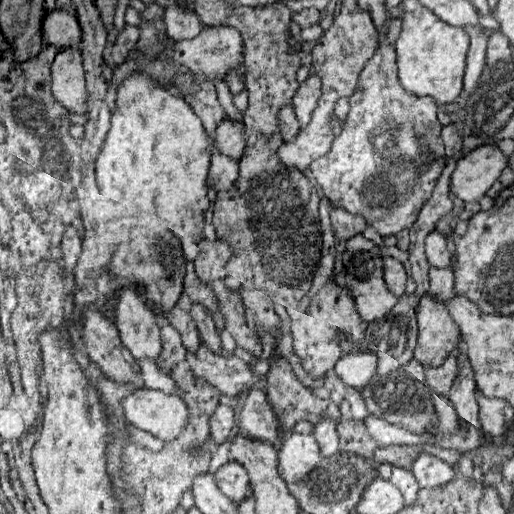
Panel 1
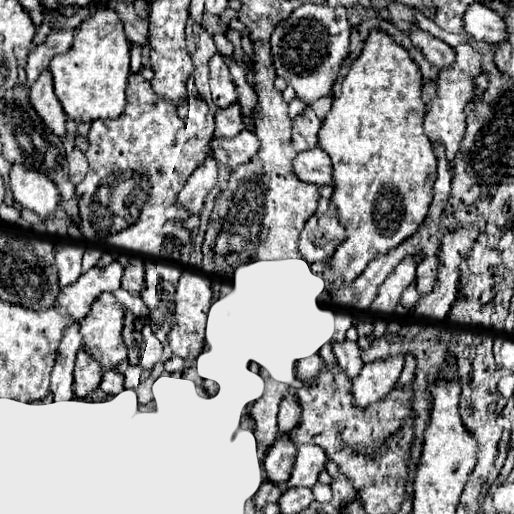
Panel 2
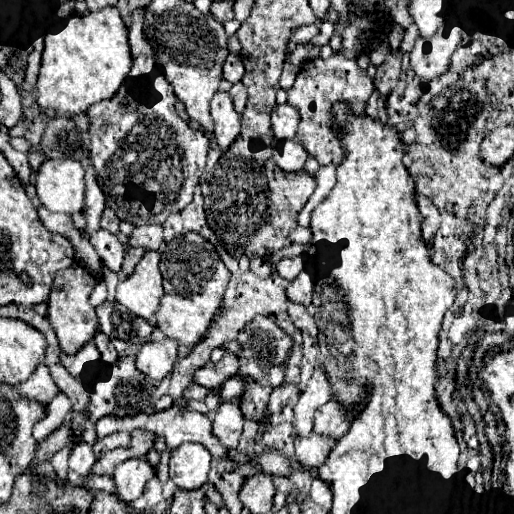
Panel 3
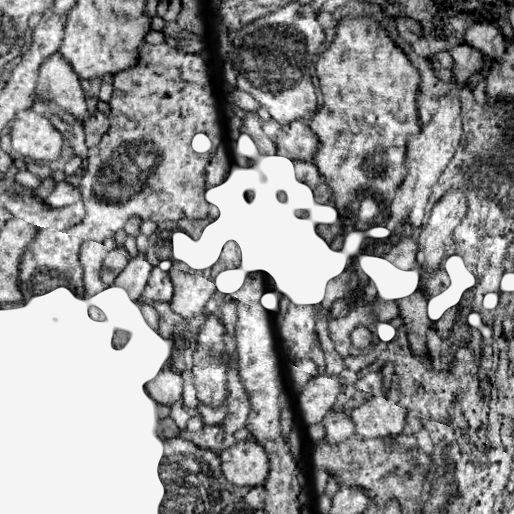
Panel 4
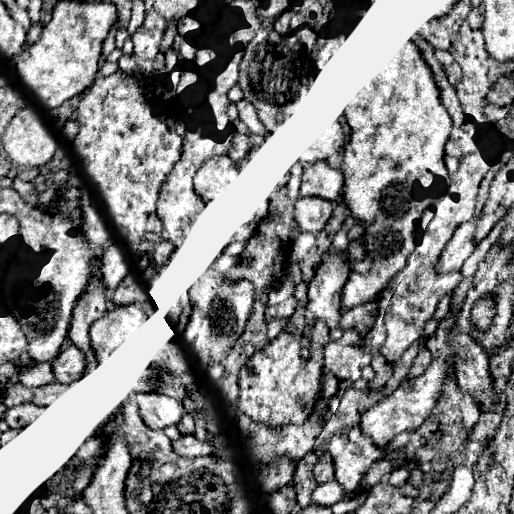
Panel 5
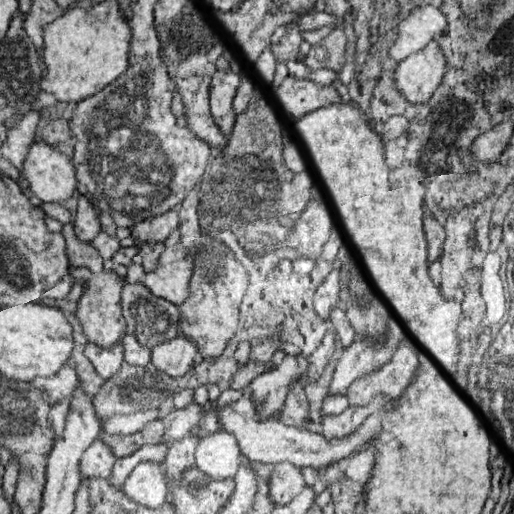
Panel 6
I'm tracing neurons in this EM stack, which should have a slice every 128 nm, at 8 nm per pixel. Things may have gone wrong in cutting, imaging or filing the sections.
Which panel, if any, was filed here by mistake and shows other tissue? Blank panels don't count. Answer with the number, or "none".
none

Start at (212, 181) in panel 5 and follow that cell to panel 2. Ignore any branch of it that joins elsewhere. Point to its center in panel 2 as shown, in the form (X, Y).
(235, 151)

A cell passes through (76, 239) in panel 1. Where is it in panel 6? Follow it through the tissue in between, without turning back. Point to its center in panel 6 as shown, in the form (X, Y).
(436, 233)

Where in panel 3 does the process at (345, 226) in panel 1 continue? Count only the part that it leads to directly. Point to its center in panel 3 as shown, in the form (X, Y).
(151, 237)

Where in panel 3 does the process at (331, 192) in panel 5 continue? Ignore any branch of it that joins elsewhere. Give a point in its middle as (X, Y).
(285, 120)

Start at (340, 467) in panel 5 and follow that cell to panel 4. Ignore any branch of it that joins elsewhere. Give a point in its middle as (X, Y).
(339, 427)

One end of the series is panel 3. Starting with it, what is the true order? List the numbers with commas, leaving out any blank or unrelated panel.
3, 6, 1, 2, 4, 5

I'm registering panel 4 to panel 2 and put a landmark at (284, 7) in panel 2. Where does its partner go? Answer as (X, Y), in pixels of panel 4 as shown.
(248, 15)

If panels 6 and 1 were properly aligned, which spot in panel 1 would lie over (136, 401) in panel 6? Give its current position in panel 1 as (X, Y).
(387, 404)

